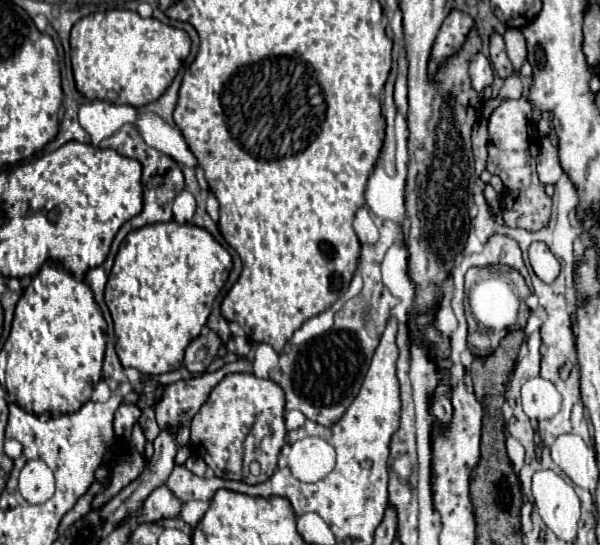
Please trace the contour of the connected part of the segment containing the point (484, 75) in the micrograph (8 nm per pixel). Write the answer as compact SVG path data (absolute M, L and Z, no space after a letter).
M482 53L476 54L475 57L471 59L469 77L471 77L471 87L473 87L477 93L492 84L494 72L490 61Z

